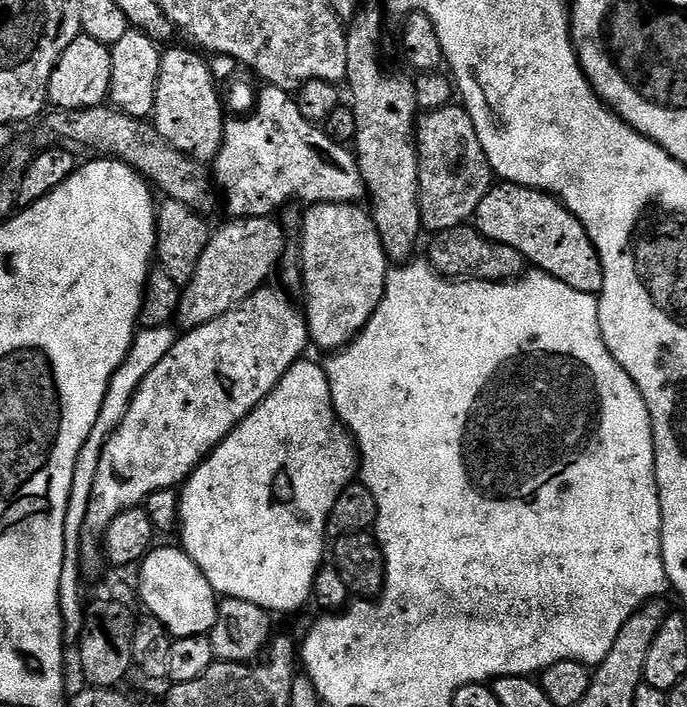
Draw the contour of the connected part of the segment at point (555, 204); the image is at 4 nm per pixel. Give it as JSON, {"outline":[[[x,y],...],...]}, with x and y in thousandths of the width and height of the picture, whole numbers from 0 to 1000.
{"outline":[[[723,259],[702,280],[690,321],[710,339],[748,348],[776,380],[824,399],[836,410],[872,416],[879,403],[873,361],[853,331],[847,314],[806,277],[757,260]]]}

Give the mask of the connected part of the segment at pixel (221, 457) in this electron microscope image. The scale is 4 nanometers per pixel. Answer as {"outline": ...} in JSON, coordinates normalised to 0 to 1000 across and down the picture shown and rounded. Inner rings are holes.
{"outline":[[[438,506],[399,552],[339,608],[261,692],[261,768],[300,812],[306,829],[333,849],[370,851],[392,868],[431,866],[454,849],[460,808],[475,792],[475,748],[486,710],[521,673],[521,635],[512,612],[483,579],[483,559],[464,513]]]}

